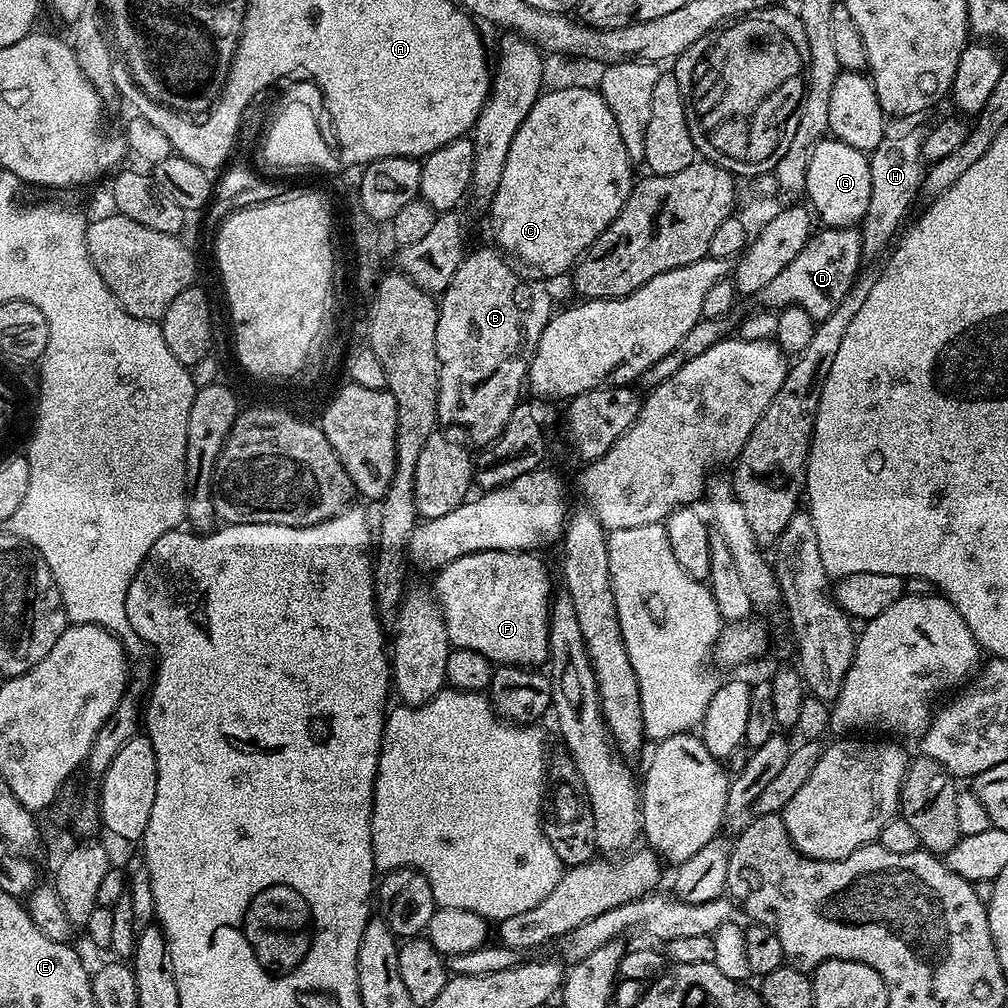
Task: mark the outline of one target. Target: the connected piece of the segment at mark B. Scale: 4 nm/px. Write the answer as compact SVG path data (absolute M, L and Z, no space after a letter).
M495 247L492 248L480 248L477 252L469 251L465 255L464 260L458 266L458 270L454 270L454 278L450 278L450 286L446 286L446 290L439 297L438 311L436 313L436 353L438 354L438 362L440 363L436 415L441 425L457 424L458 427L465 428L468 431L469 438L474 443L480 444L479 446L493 444L502 434L502 430L506 430L506 422L510 422L510 414L514 414L516 405L521 403L522 396L520 396L520 391L525 391L526 388L528 361L534 358L536 347L542 338L542 330L546 330L546 322L554 315L552 296L548 293L547 286L544 285L547 283L540 278L527 280L526 277L519 276L508 265L510 263L509 257L503 251L497 250Z

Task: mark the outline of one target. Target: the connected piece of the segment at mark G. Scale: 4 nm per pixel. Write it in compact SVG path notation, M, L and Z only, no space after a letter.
M835 138L819 140L808 155L804 192L808 196L807 203L811 211L818 217L821 225L829 228L859 225L866 214L866 206L870 206L868 156L862 150L854 150L854 146L846 146L846 142Z

